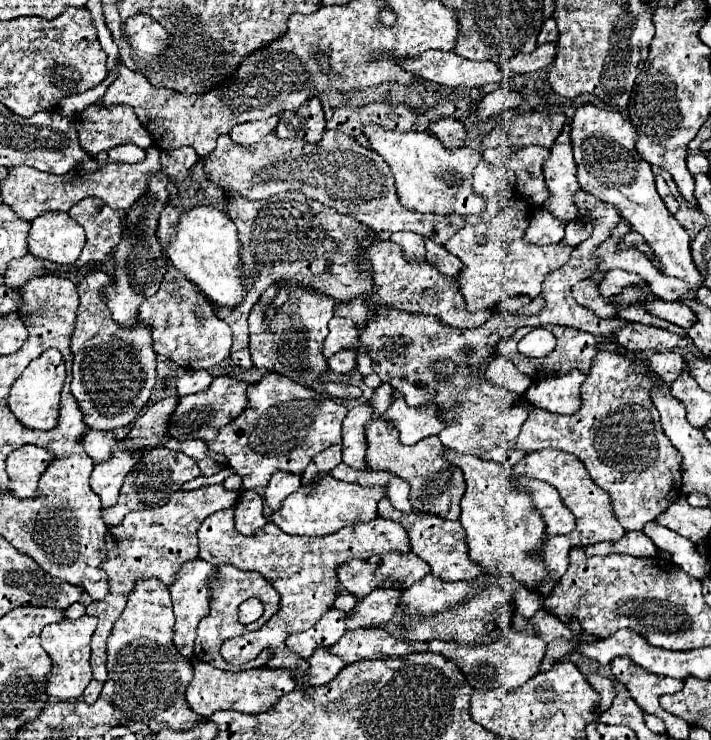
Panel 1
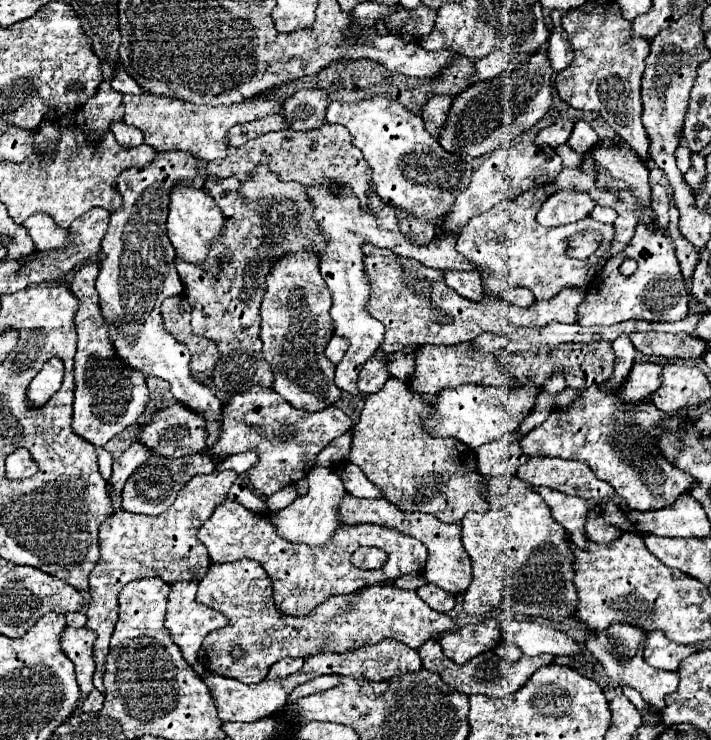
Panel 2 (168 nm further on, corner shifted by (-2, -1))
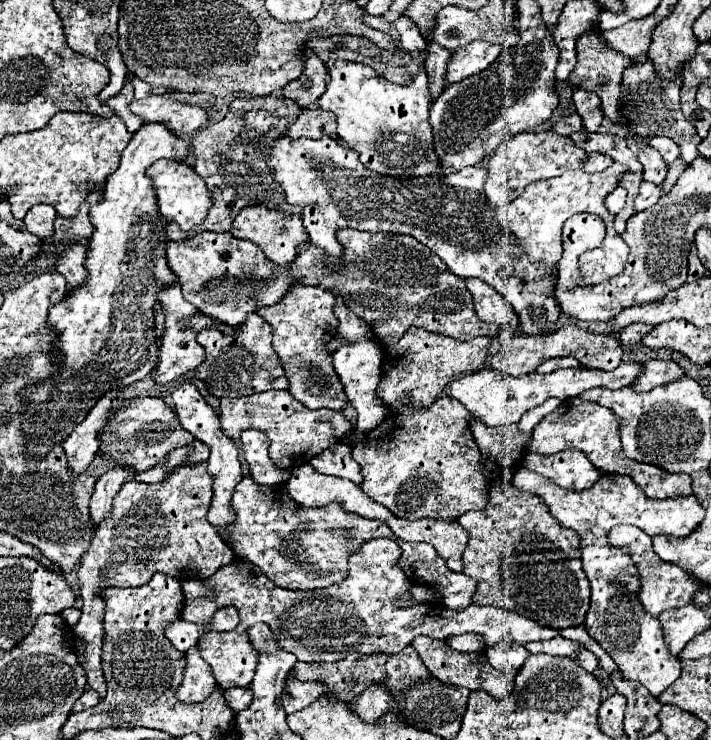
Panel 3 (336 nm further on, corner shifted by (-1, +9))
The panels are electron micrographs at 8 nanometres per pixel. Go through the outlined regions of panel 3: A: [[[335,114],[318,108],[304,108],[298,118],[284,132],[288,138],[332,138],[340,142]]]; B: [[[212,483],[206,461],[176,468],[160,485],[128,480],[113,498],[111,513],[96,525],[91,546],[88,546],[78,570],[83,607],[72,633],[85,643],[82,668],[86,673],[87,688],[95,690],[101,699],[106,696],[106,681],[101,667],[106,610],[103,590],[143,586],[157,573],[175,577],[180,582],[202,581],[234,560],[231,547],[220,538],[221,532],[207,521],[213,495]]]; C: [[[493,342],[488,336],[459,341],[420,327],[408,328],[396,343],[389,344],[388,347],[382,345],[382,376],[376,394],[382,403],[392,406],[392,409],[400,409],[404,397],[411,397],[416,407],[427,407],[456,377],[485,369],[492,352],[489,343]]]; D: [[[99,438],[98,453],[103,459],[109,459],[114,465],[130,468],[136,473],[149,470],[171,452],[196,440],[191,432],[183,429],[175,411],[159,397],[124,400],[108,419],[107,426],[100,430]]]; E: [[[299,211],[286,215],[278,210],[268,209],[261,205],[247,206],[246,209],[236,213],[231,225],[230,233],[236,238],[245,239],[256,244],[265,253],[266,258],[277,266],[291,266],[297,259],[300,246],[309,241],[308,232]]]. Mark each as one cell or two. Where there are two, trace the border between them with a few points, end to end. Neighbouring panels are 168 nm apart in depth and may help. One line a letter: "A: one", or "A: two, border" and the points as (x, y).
A: one
B: one
C: one
D: one
E: one

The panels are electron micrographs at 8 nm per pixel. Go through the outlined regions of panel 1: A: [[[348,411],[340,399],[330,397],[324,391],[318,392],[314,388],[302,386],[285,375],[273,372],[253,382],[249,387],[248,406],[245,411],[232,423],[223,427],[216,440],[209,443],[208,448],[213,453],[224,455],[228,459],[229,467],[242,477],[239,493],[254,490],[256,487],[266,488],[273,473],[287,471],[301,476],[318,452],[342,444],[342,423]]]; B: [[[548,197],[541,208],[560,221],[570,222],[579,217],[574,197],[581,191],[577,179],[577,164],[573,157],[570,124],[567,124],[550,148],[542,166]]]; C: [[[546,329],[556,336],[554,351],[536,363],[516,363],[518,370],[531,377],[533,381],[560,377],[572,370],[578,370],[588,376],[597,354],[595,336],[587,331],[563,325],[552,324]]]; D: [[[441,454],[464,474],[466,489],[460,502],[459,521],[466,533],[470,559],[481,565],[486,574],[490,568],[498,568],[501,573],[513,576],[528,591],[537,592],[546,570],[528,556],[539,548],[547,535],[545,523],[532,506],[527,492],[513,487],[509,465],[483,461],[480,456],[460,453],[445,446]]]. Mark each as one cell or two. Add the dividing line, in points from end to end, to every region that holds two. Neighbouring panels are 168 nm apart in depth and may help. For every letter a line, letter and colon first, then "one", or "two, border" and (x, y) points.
A: one
B: one
C: one
D: one

